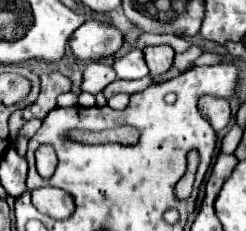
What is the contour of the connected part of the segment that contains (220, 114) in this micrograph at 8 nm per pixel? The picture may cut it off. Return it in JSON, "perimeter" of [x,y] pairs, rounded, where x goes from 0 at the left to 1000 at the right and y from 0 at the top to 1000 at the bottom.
{"perimeter":[[[813,424],[821,502],[854,528],[870,571],[902,571],[935,528],[935,450],[902,424]]]}

